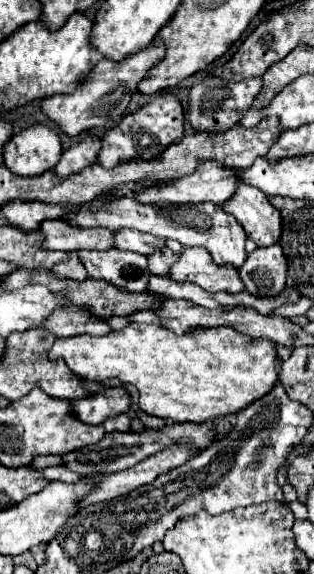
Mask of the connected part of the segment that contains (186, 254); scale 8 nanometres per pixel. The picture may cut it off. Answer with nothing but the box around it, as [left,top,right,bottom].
[169,247,243,291]

